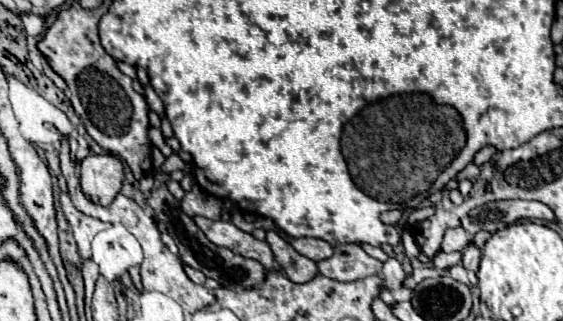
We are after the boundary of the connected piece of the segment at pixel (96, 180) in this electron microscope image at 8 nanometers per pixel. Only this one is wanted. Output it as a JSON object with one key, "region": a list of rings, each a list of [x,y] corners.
{"region":[[[110,153],[88,155],[80,165],[82,193],[96,205],[110,205],[124,181],[124,167],[120,159]]]}

